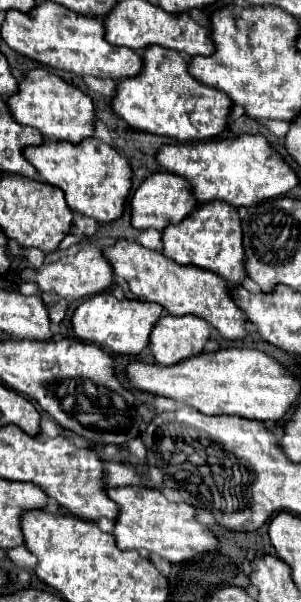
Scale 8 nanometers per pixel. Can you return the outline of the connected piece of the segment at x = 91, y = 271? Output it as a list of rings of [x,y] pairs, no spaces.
[[[86,244],[86,246],[70,246],[66,250],[54,250],[46,254],[44,264],[40,268],[26,268],[20,272],[22,282],[32,282],[38,286],[40,292],[56,292],[60,298],[74,302],[86,296],[98,294],[112,284],[112,268],[100,252],[100,246]]]

